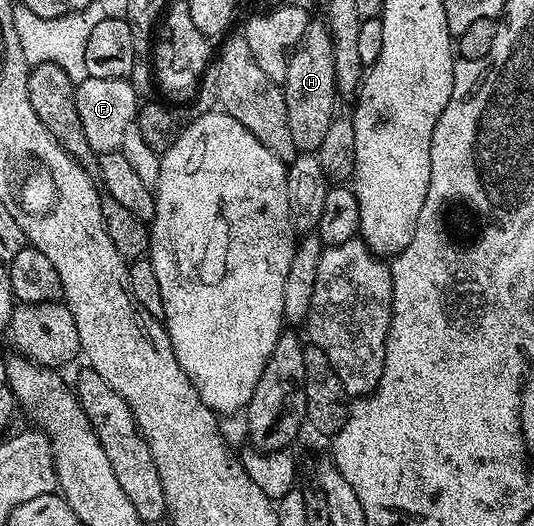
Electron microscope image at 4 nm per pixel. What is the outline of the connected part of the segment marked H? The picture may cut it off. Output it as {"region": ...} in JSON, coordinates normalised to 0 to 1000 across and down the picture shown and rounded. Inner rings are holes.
{"region":[[[584,38],[571,57],[564,82],[543,105],[539,137],[534,139],[528,165],[547,270],[560,291],[590,291],[614,251],[614,238],[629,221],[625,202],[629,190],[633,192],[625,86],[616,51],[605,40]]]}

